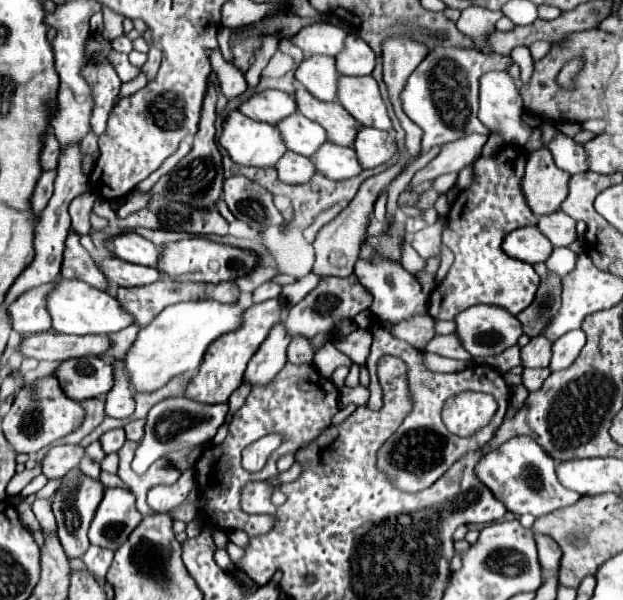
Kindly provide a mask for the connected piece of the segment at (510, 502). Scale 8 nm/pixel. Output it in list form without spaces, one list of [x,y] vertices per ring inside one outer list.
[[[515,437],[503,443],[499,449],[487,453],[477,463],[475,473],[511,513],[531,513],[535,517],[541,517],[565,507],[567,503],[575,503],[581,497],[579,493],[569,491],[559,483],[555,467],[555,461],[531,437]]]

